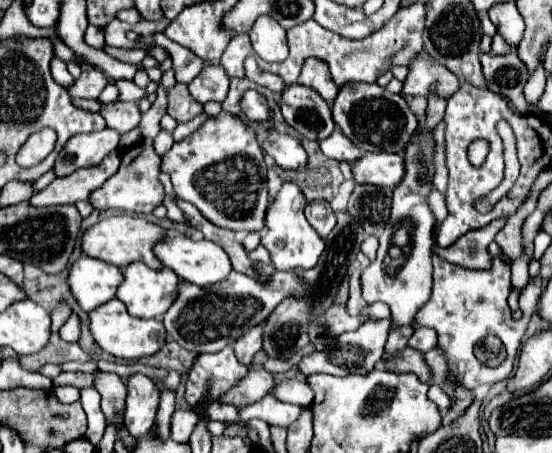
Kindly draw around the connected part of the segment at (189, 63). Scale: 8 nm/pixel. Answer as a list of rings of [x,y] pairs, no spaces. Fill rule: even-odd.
[[[157,34],[155,40],[159,40],[159,46],[163,46],[165,50],[169,50],[171,58],[173,58],[173,70],[175,70],[175,78],[177,82],[189,84],[197,72],[205,70],[205,66],[213,64],[207,60],[201,60],[199,56],[195,56],[191,50],[187,50],[185,46],[173,44],[171,40],[167,40],[163,34]]]

